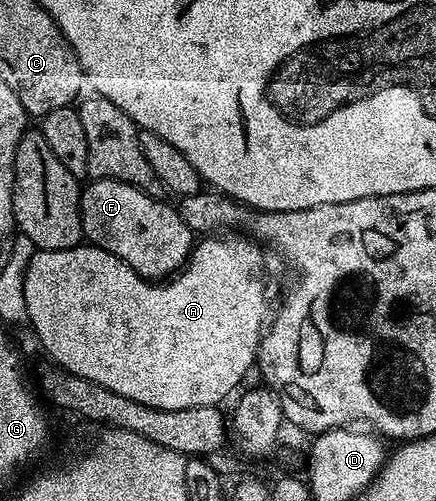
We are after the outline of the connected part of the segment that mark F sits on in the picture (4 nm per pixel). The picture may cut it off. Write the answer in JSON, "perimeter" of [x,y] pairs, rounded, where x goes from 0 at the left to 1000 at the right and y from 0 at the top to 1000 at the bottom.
{"perimeter":[[[222,355],[197,365],[186,387],[186,425],[190,431],[190,473],[211,491],[227,491],[268,511],[296,535],[339,559],[383,559],[408,549],[427,531],[443,501],[443,463],[424,447],[390,401],[342,391],[317,371],[298,371],[294,363],[271,363],[257,355]]]}

